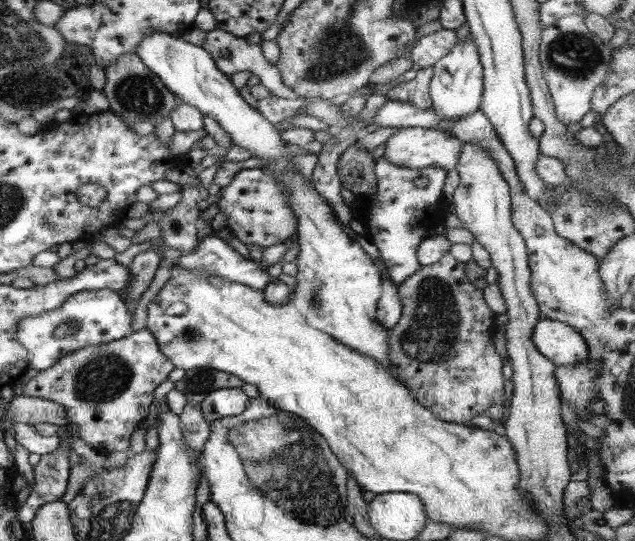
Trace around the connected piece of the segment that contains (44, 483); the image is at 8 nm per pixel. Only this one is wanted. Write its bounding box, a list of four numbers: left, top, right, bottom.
[16,438,72,524]

